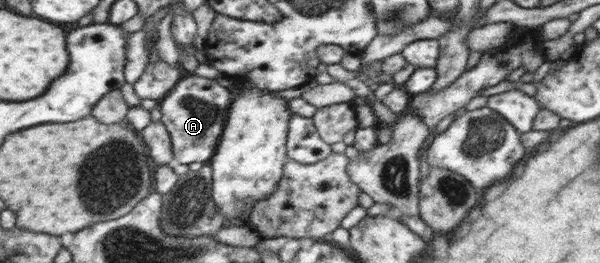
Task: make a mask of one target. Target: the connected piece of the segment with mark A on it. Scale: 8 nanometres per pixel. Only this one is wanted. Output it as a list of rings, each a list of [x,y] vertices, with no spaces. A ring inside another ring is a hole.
[[[192,74],[179,80],[169,94],[164,95],[158,104],[160,108],[160,122],[166,126],[170,134],[171,148],[174,151],[174,163],[192,164],[204,162],[215,154],[214,148],[219,144],[220,132],[223,132],[227,121],[226,110],[230,110],[230,92],[226,87],[218,86],[214,79],[208,79]]]

